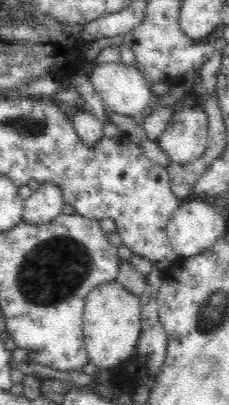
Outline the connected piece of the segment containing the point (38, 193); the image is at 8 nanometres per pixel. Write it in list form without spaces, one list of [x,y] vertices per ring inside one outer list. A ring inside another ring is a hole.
[[[52,181],[33,186],[33,193],[25,200],[22,222],[48,224],[62,213],[62,189]]]

